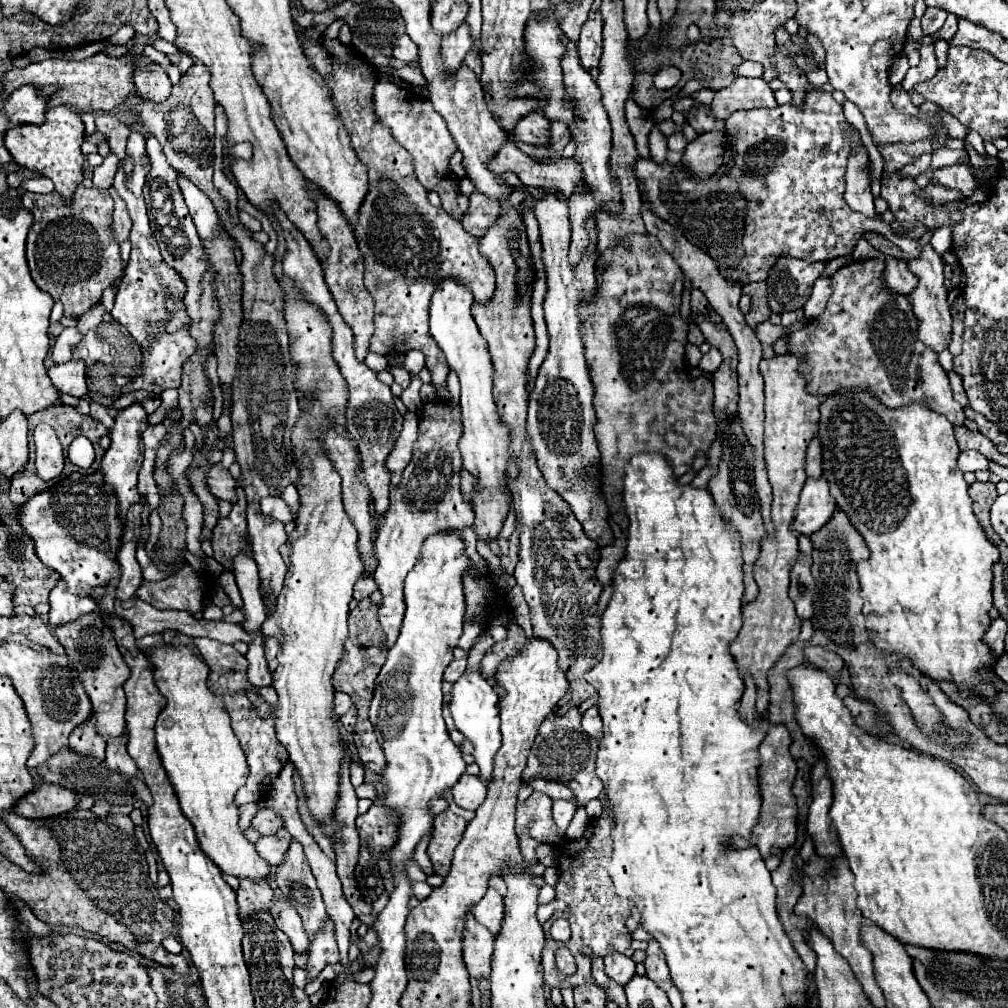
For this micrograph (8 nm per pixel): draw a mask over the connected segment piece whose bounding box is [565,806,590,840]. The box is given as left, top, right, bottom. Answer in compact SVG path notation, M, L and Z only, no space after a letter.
M584 806L577 808L571 823L566 830L567 839L575 840L581 837L589 825L590 819L585 811Z

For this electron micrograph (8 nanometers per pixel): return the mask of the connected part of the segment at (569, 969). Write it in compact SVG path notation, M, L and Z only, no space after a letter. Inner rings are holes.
M557 949L555 951L555 963L557 963L557 971L565 977L573 975L577 971L577 965L575 965L575 957L567 951L567 949Z

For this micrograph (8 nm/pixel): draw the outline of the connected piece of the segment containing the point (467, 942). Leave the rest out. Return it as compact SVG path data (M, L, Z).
M467 911L465 915L465 929L463 929L463 959L471 977L489 977L491 961L494 951L492 933L481 923L475 921L473 913Z

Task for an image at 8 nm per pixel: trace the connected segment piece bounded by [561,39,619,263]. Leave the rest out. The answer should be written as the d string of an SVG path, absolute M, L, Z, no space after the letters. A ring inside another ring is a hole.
M565 39L565 43L567 43L567 53L565 53L567 57L561 59L563 81L567 85L567 95L573 99L571 105L575 107L575 121L577 123L571 125L571 133L577 141L575 157L583 165L583 181L579 183L575 193L569 197L569 219L571 219L571 229L573 229L573 235L571 235L571 263L573 263L573 261L581 259L581 253L589 245L587 231L585 231L585 219L589 217L589 213L601 209L603 205L607 205L607 209L613 213L619 211L619 185L609 173L611 125L609 125L607 113L601 105L601 91L599 91L597 83L591 79L591 75L579 65L577 47L569 39Z

